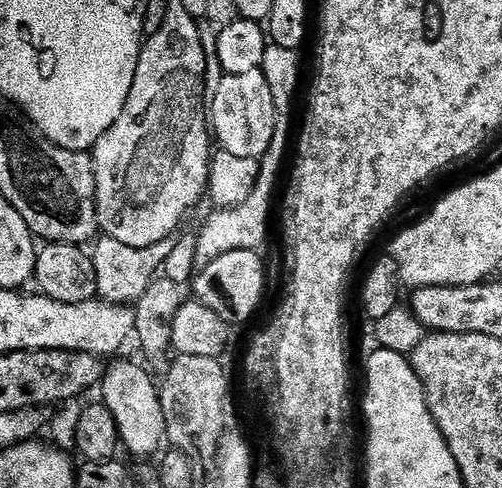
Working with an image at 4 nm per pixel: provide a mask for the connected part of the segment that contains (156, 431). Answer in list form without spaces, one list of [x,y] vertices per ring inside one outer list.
[[[112,360],[113,363],[110,362],[104,370],[99,387],[100,398],[115,419],[122,446],[139,457],[145,457],[153,454],[166,438],[165,415],[161,409],[158,386],[141,366],[117,360]]]

